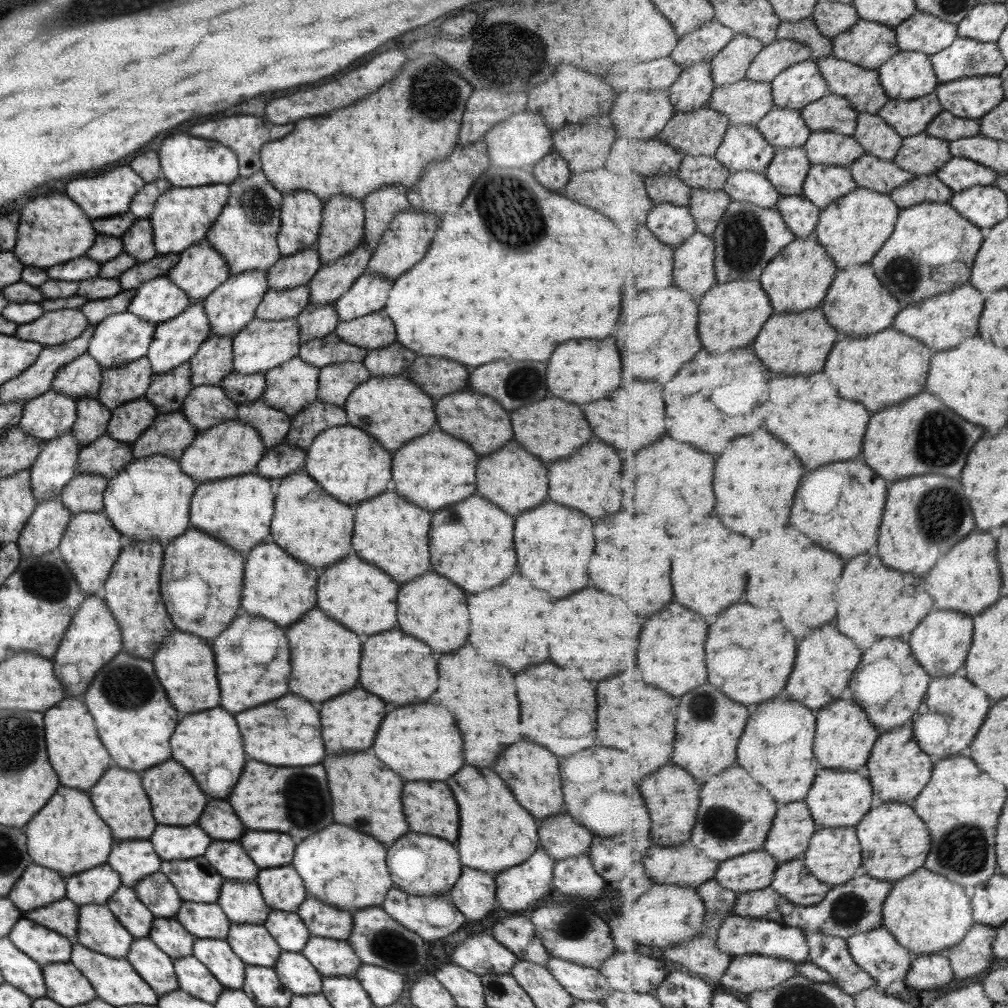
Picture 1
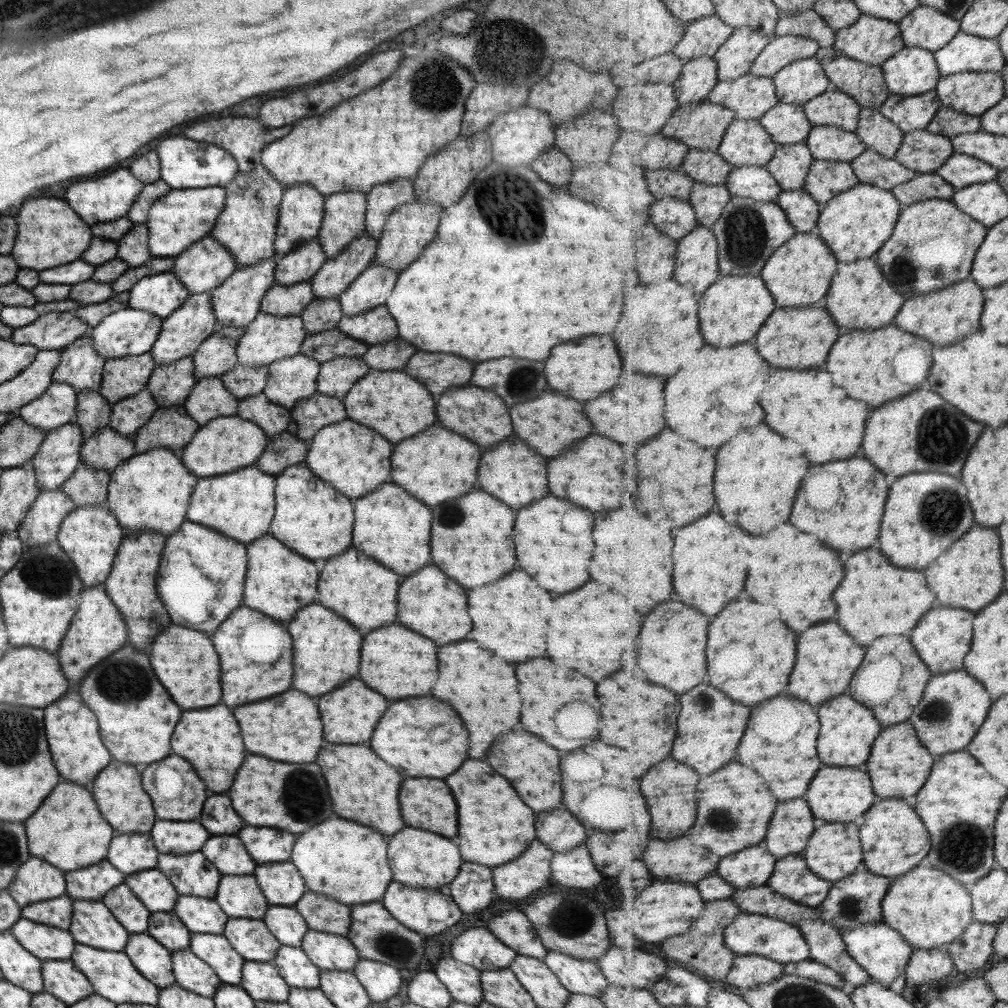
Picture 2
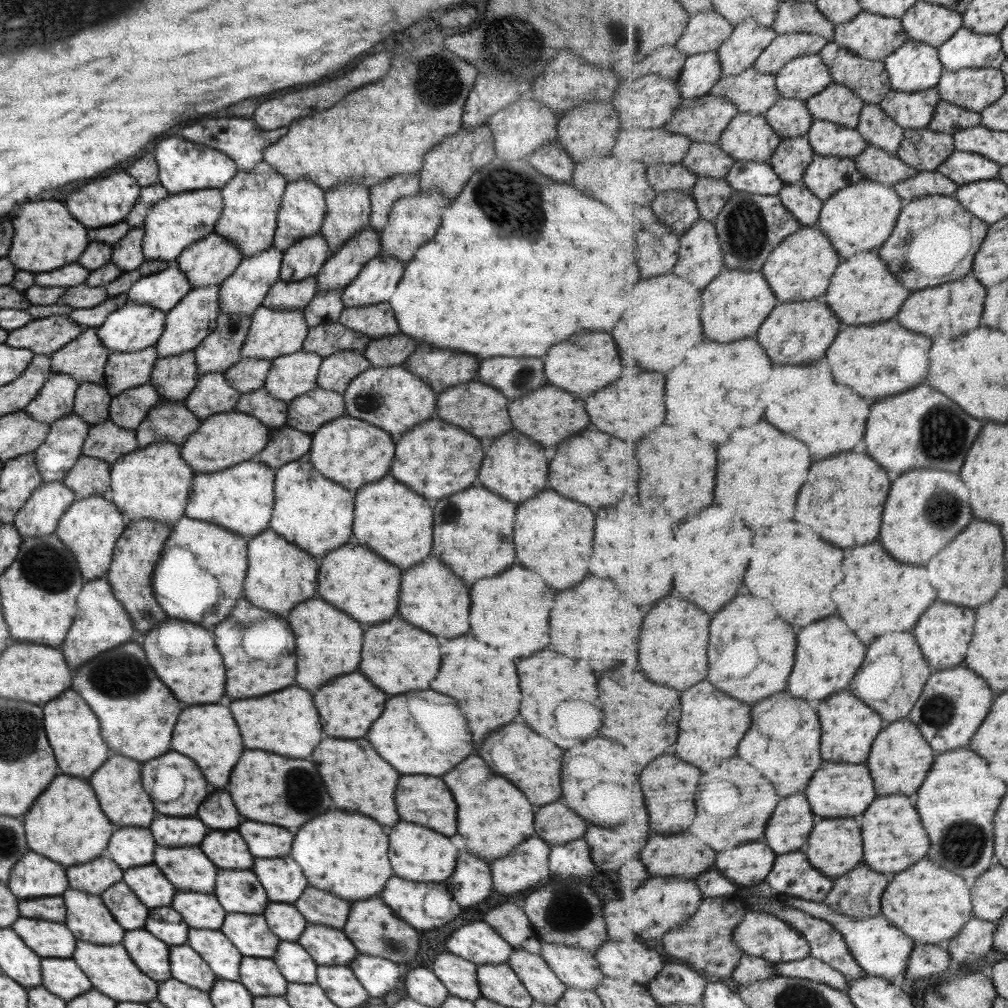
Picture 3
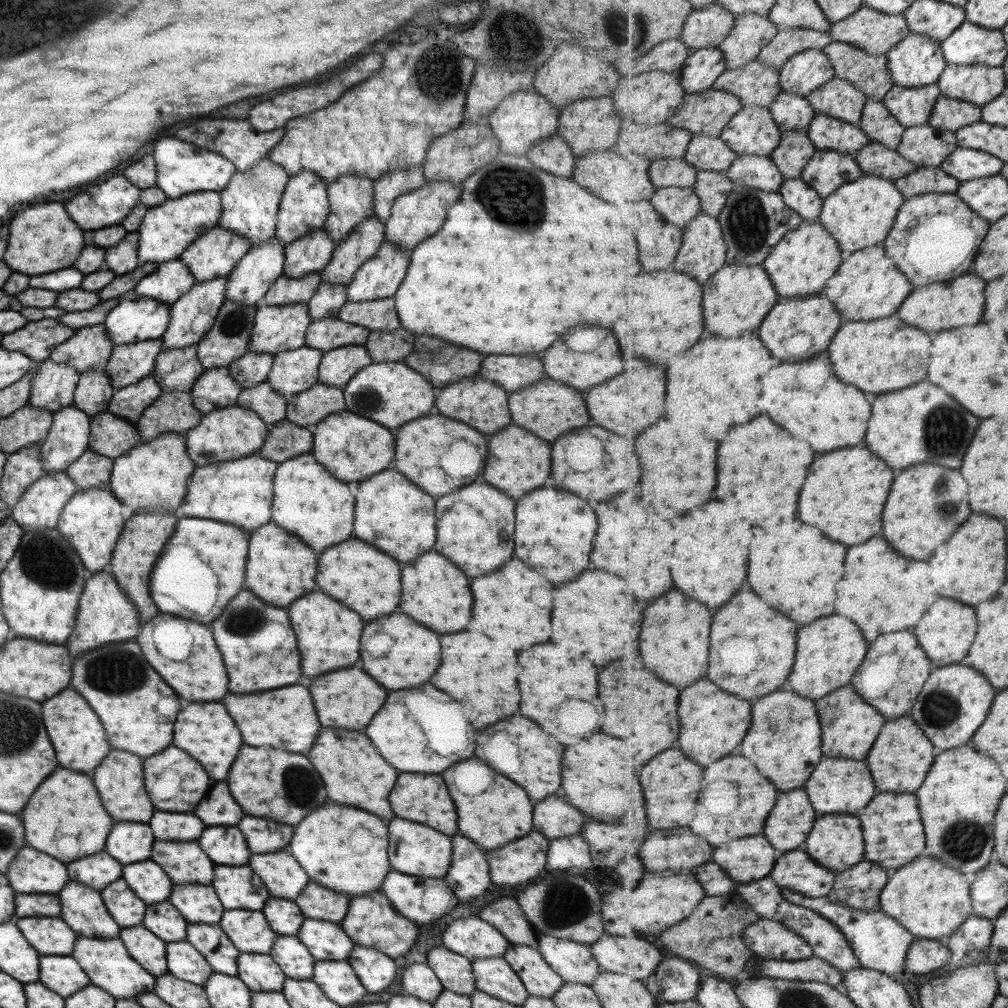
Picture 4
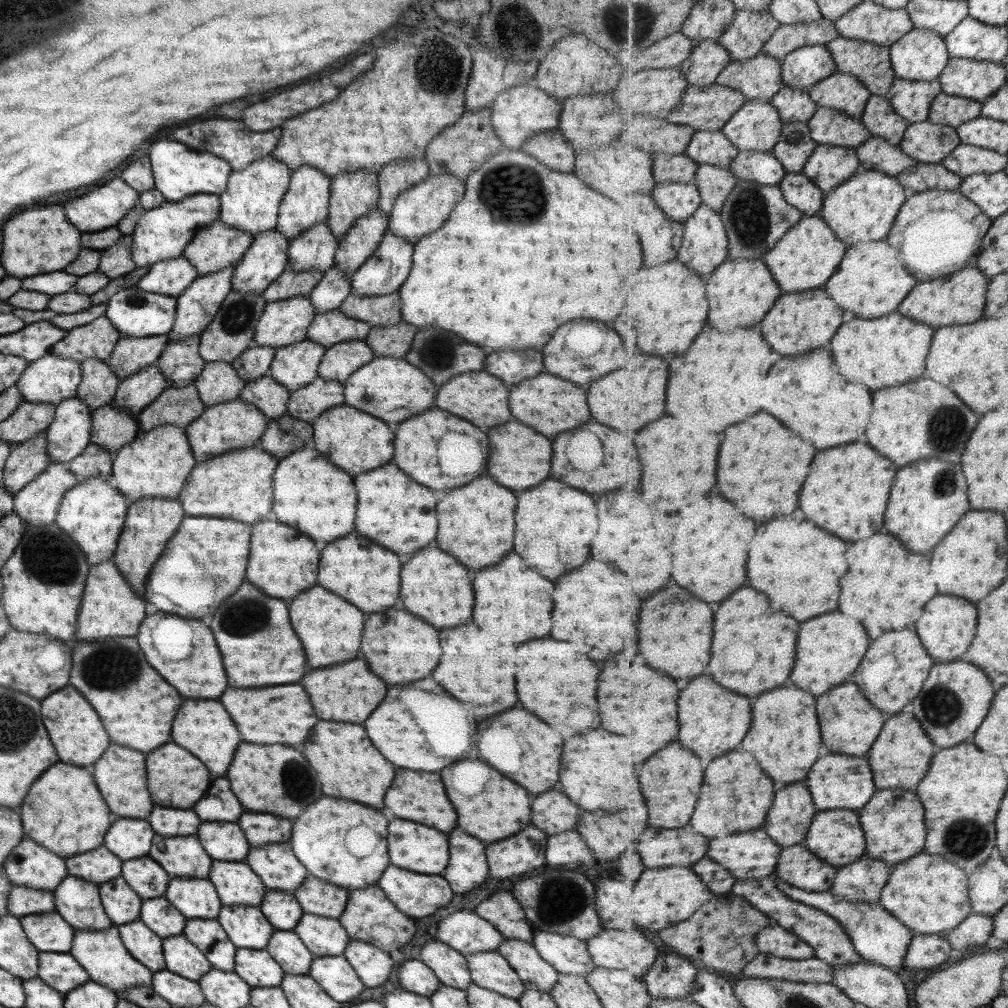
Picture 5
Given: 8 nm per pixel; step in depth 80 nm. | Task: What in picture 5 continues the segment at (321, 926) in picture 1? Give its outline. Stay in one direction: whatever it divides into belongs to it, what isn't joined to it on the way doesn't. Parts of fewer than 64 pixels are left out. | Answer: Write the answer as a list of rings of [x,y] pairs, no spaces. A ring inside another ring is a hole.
[[[308,875],[294,891],[294,897],[304,914],[338,920],[345,909],[348,892]]]

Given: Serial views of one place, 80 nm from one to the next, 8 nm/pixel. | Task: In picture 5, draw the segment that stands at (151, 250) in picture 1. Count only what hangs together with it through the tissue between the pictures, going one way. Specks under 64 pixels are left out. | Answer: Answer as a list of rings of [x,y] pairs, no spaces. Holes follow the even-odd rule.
[[[122,235],[109,248],[101,250],[98,270],[108,279],[114,279],[128,272],[136,266],[131,258],[132,236]]]

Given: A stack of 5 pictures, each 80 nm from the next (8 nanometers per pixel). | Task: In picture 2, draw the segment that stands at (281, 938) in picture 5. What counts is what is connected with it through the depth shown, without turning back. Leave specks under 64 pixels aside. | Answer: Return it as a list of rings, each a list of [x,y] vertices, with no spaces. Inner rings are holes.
[[[280,946],[272,963],[290,989],[318,989],[320,970],[309,962],[301,947]]]

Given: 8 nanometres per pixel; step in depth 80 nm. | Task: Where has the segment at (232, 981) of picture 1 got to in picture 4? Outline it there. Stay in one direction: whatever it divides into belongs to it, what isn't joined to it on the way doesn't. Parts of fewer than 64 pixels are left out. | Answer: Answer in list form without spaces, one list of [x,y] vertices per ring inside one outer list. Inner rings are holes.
[[[187,924],[184,940],[203,956],[212,972],[236,976],[240,952],[218,925]]]

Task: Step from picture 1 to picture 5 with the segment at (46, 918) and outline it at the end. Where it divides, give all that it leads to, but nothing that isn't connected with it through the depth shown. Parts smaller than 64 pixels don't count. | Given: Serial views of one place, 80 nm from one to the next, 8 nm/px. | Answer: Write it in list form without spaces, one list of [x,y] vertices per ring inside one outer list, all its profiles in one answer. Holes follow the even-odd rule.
[[[11,886],[7,901],[7,914],[19,919],[31,914],[54,911],[53,905],[54,895],[49,890]]]

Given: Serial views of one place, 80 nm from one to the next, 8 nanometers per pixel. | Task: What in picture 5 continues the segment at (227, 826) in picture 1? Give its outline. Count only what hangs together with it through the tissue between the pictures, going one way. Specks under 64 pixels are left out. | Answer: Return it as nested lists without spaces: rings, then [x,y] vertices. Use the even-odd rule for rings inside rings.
[[[217,778],[211,782],[205,796],[195,802],[193,812],[200,822],[237,822],[241,816],[241,804],[229,792],[229,784],[225,778]]]

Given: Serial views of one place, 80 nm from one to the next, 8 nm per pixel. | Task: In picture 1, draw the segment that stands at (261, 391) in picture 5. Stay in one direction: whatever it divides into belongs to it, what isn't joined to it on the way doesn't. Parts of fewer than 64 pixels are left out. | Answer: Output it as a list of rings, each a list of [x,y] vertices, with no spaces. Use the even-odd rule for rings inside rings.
[[[261,399],[239,405],[236,412],[239,423],[245,423],[259,433],[265,449],[283,443],[289,432],[290,419],[282,411],[265,405]]]

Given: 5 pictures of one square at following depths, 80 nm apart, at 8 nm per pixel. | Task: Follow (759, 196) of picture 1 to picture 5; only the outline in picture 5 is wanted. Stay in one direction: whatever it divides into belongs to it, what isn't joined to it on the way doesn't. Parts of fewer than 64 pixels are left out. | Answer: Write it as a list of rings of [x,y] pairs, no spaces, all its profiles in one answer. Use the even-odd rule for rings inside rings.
[[[740,151],[738,157],[731,163],[730,170],[739,181],[747,180],[767,186],[778,186],[786,176],[783,163],[769,151]]]

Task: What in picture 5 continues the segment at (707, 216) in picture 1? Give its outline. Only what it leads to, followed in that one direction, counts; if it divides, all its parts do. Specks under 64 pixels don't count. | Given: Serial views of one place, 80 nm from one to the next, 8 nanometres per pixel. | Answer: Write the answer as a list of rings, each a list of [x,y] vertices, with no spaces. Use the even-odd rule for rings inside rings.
[[[701,164],[694,178],[704,204],[719,212],[738,182],[738,178],[730,169],[723,169],[714,164]]]

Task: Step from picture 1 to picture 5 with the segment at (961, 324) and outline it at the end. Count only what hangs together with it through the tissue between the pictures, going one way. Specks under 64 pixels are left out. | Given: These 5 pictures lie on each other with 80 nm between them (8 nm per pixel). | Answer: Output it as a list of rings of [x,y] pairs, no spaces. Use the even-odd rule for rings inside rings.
[[[972,263],[967,268],[953,274],[919,284],[907,296],[907,302],[903,302],[903,306],[899,306],[897,311],[934,328],[971,324],[971,322],[977,322],[986,313],[987,290],[989,290],[989,278]]]

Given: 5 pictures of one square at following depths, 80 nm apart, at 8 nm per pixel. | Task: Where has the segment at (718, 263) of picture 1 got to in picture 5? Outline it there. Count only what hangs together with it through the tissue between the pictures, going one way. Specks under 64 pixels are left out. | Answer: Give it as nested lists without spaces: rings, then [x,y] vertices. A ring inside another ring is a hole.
[[[747,180],[737,183],[719,213],[726,223],[730,238],[729,258],[747,260],[762,260],[804,217],[798,207],[791,206],[791,203],[786,201],[779,185],[767,186]]]

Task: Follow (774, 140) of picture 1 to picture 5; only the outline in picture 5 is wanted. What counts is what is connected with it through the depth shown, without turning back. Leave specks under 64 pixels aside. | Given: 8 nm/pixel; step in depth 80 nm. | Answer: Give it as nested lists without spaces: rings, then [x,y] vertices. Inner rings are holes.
[[[786,85],[772,98],[771,102],[778,107],[785,124],[809,123],[819,108],[818,103],[811,98],[809,90]]]

